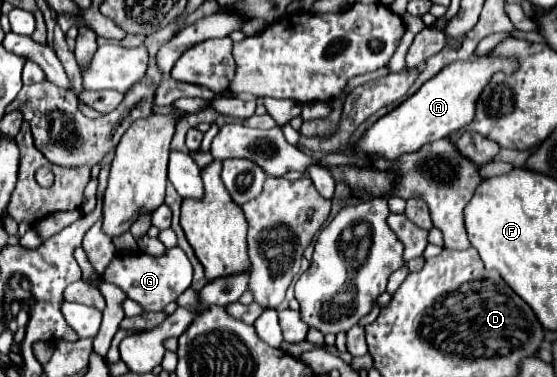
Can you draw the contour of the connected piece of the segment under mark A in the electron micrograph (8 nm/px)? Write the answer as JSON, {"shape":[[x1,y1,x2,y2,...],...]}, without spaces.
{"shape":[[493,54,477,56,475,60,451,62,435,78,427,80,411,98,399,104,395,110,379,118,365,136,357,142,357,150,365,156,381,154,383,158,399,158,403,154,419,150,423,144,435,142,439,138,451,136,453,132,463,130,475,118,475,102,493,74,513,74,517,70,517,58,503,58]]}

